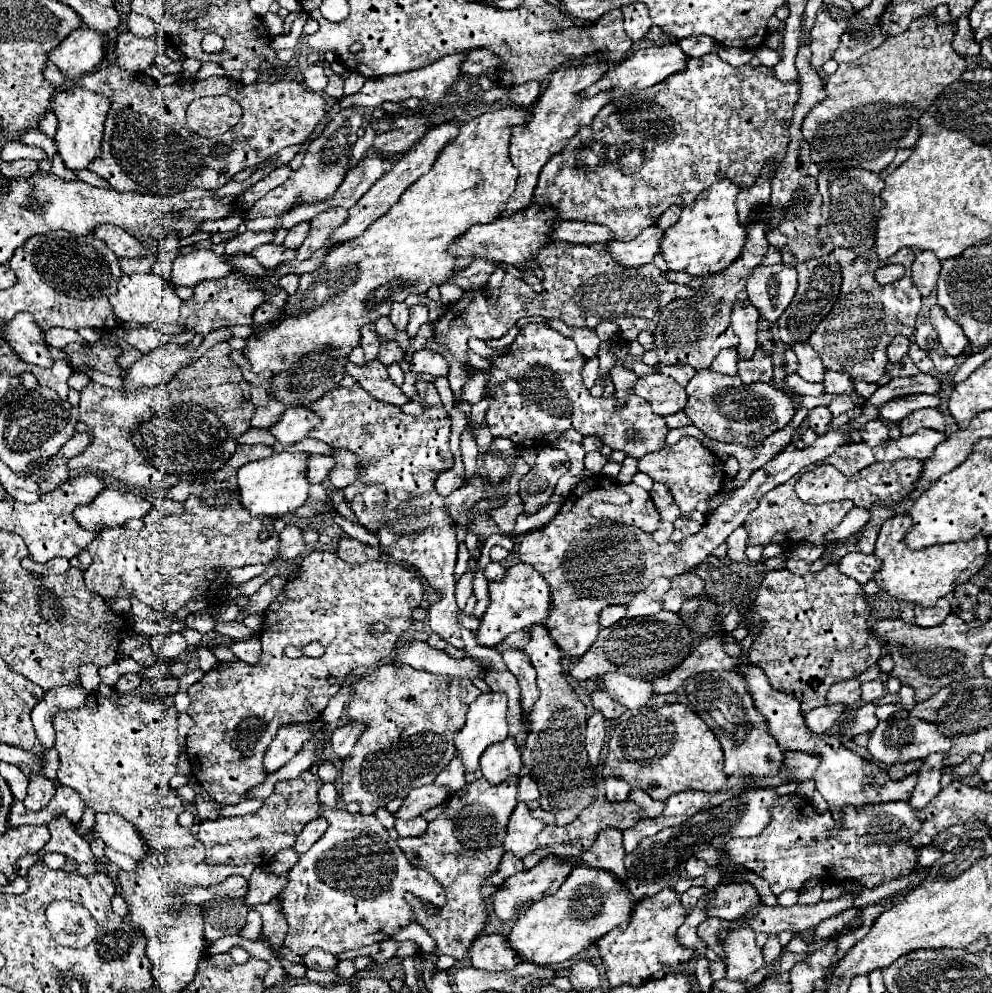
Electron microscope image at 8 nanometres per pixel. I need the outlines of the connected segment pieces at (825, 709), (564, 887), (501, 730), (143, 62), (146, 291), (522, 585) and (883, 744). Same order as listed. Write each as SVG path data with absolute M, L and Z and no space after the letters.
M822 705L818 709L812 709L808 715L804 715L808 731L810 733L826 733L830 731L834 725L840 725L848 715L844 713L848 707L842 705Z
M576 865L556 893L544 895L520 913L510 931L510 947L522 961L542 967L564 963L596 943L608 931L626 929L638 901L640 899L632 897L628 885L618 877L612 877L612 873L604 873L604 869L588 869L588 865Z
M482 693L472 705L466 715L466 725L456 731L454 735L454 747L456 755L464 765L466 773L474 773L478 769L478 759L490 747L492 743L504 741L508 737L508 725L506 725L506 697L504 693Z
M120 31L116 37L116 65L128 73L144 71L156 55L164 49L166 41L158 37L138 37L130 31Z
M134 273L120 277L118 293L110 297L110 303L118 319L150 325L150 323L176 323L182 299L176 295L176 289L156 273Z
M516 563L508 567L502 581L490 585L490 607L482 617L482 623L476 631L476 639L480 645L488 649L498 649L498 645L514 631L528 629L532 625L542 625L544 617L548 617L548 609L552 607L552 595L548 589L548 583L532 565L528 563Z
M900 709L896 713L892 713L888 719L880 721L878 727L870 733L870 741L868 741L868 753L872 755L874 761L882 763L882 765L896 765L896 763L906 763L906 761L914 761L914 759L924 759L932 753L946 753L952 747L950 739L944 737L934 723L922 721L922 719L914 719L908 711Z

